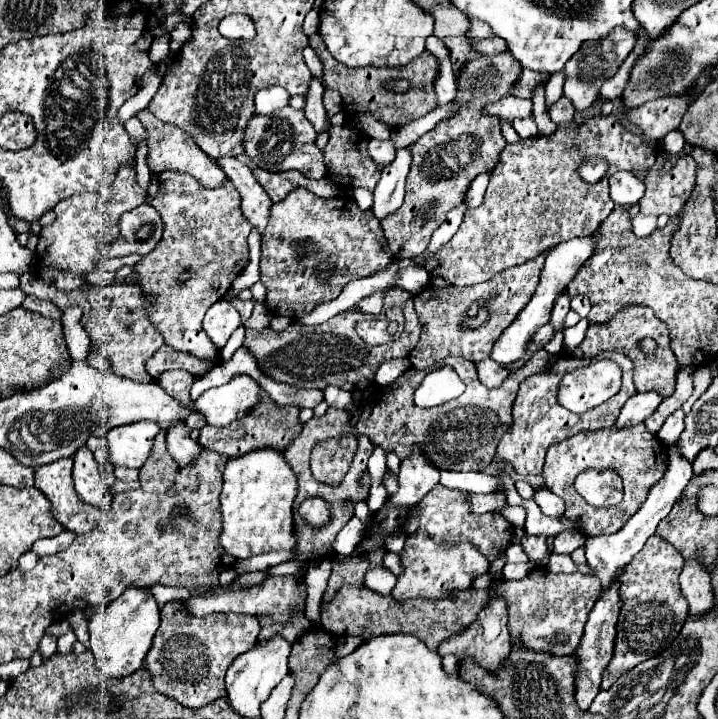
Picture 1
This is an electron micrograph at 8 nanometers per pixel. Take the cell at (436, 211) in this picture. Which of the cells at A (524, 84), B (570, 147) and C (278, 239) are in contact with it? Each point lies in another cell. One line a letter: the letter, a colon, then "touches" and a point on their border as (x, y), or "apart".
A: touches (515, 80)
B: touches (498, 158)
C: touches (386, 240)

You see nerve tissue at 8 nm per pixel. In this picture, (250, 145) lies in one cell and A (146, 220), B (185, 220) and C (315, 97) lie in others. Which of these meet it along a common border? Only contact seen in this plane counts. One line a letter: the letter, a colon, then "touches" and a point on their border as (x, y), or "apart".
A: apart
B: apart
C: touches (309, 121)

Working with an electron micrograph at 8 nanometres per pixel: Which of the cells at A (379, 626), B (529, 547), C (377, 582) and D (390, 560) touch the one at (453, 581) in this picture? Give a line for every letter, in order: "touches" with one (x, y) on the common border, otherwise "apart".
A: touches (428, 598)
B: apart
C: touches (393, 586)
D: touches (400, 565)

